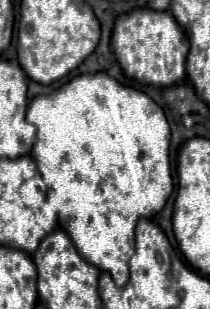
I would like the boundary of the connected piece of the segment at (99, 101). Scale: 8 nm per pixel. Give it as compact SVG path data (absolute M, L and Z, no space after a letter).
M96 72L96 74L80 74L76 78L72 78L70 82L66 82L64 86L60 86L56 92L52 94L42 94L36 96L26 112L26 120L32 122L36 126L36 142L34 148L30 152L30 156L34 156L34 162L44 178L44 182L48 184L48 196L54 200L66 200L66 208L58 214L58 224L62 230L66 230L66 234L70 234L74 246L78 248L78 252L82 254L82 258L86 258L90 264L98 266L100 270L106 270L112 274L116 286L124 286L128 282L130 270L128 270L128 260L134 252L134 228L138 224L140 218L152 218L154 214L158 214L168 196L174 190L174 182L172 182L172 174L170 174L170 158L168 158L168 146L170 146L170 126L166 120L164 110L144 92L130 88L130 86L122 86L116 78L108 76L106 72Z

